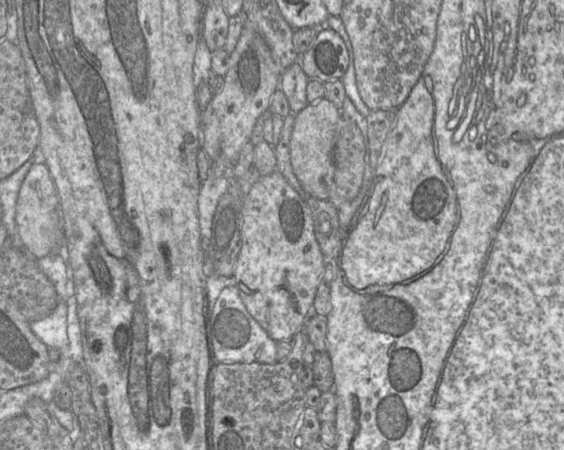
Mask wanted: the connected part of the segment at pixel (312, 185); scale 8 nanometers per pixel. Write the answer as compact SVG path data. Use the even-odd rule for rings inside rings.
M327 98L308 104L295 115L290 139L292 168L304 190L318 199L328 199L331 194L334 177L333 151L341 115L341 110Z

